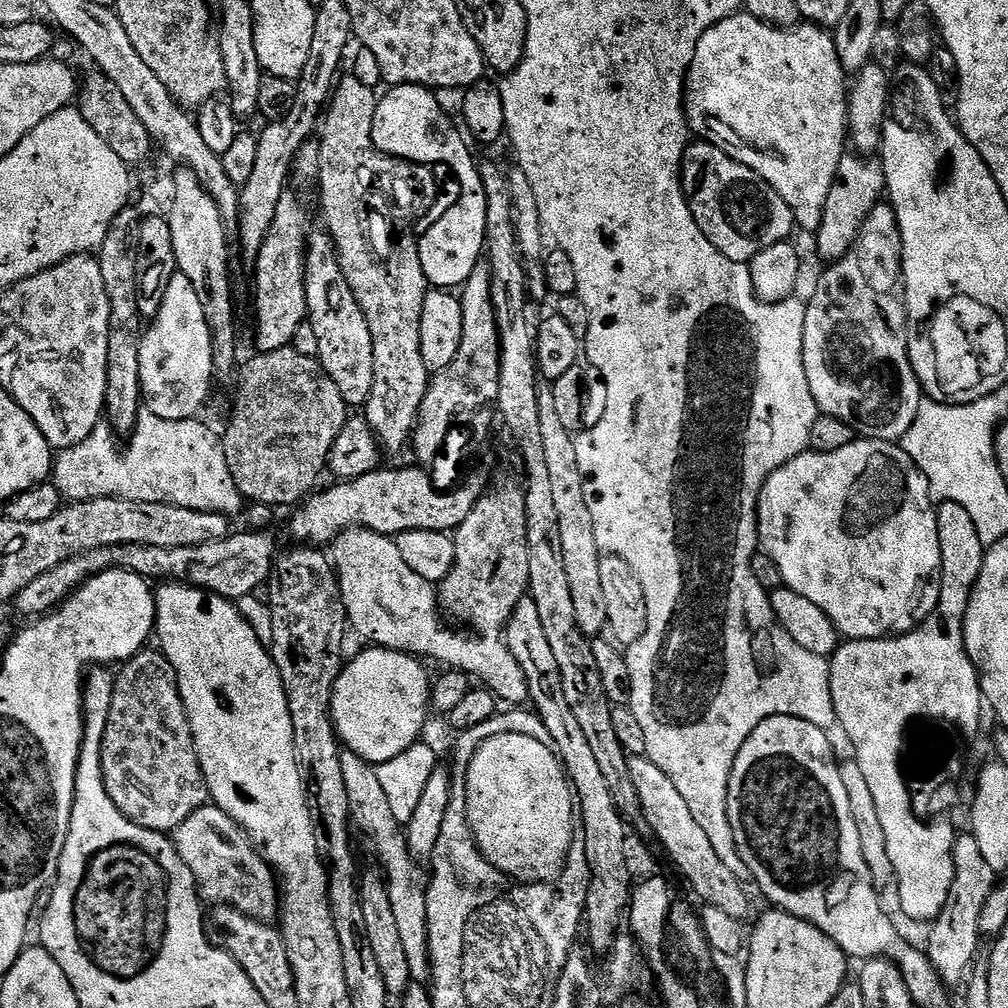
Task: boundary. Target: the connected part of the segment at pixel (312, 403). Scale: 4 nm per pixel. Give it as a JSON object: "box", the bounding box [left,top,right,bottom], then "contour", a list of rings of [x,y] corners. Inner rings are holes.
{"box":[222,346,350,506],"contour":[[[291,346],[273,352],[261,352],[253,355],[253,357],[253,360],[248,360],[245,364],[243,361],[242,367],[239,369],[238,379],[234,384],[236,401],[232,404],[232,417],[228,420],[228,429],[223,429],[222,432],[226,466],[230,466],[230,478],[234,478],[234,486],[238,486],[238,490],[244,495],[245,501],[252,504],[270,504],[273,506],[292,504],[291,506],[296,506],[313,495],[314,489],[317,487],[315,484],[319,482],[320,475],[325,475],[328,455],[334,446],[334,438],[338,438],[338,434],[342,434],[342,426],[346,426],[346,422],[350,418],[350,406],[342,398],[338,386],[334,386],[334,378],[330,378],[330,374],[326,374],[326,370],[320,365],[317,357],[298,354],[298,350],[294,350]]]}

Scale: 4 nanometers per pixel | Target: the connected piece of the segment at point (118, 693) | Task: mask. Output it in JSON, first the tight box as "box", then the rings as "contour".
{"box":[102,647,209,833],"contour":[[[145,647],[116,672],[114,702],[110,702],[110,718],[102,738],[102,776],[110,798],[130,822],[151,832],[175,833],[182,822],[209,803],[208,783],[202,774],[190,730],[188,711],[180,697],[174,666],[155,647]]]}

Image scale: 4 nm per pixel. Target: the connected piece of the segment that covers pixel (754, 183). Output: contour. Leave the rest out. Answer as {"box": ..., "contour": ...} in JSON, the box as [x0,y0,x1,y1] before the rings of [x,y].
{"box":[680,142,794,264],"contour":[[[703,142],[689,143],[684,152],[684,162],[680,170],[680,182],[684,186],[684,196],[690,206],[690,214],[694,214],[694,222],[698,222],[698,230],[710,238],[713,246],[726,258],[739,264],[748,264],[766,246],[783,244],[794,232],[794,221],[790,206],[778,198],[778,194],[754,170],[742,166],[742,162],[734,162],[718,146]]]}

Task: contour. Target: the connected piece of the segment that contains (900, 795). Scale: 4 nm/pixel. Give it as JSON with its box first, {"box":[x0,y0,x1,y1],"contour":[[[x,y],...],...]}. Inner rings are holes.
{"box":[828,501,986,922],"contour":[[[943,501],[936,509],[936,517],[938,518],[938,534],[940,535],[940,545],[942,546],[940,597],[938,598],[936,609],[912,632],[902,632],[898,636],[885,636],[883,640],[848,640],[841,643],[836,653],[830,657],[828,666],[830,670],[830,698],[834,702],[836,722],[841,729],[844,727],[845,734],[852,739],[852,748],[856,751],[853,752],[854,758],[858,762],[858,766],[862,766],[862,775],[866,778],[866,782],[870,786],[870,794],[878,806],[878,819],[882,821],[882,830],[886,833],[886,850],[890,850],[890,862],[894,862],[896,881],[898,882],[898,894],[902,898],[902,913],[905,917],[909,916],[912,920],[925,920],[925,922],[935,920],[936,915],[942,910],[942,906],[946,906],[946,898],[950,894],[950,882],[954,882],[952,847],[954,846],[958,832],[954,824],[932,824],[932,828],[924,828],[924,824],[916,824],[916,820],[912,820],[912,812],[908,812],[908,796],[904,796],[904,784],[900,784],[900,772],[896,772],[896,748],[900,748],[900,728],[904,728],[904,720],[908,720],[908,716],[916,716],[916,712],[928,712],[928,716],[948,716],[952,720],[956,720],[961,724],[965,737],[972,738],[972,735],[980,728],[980,708],[982,709],[980,674],[976,671],[966,650],[964,619],[966,618],[966,606],[970,602],[972,591],[978,582],[978,574],[982,570],[986,545],[978,538],[978,530],[974,527],[974,522],[970,519],[970,514],[966,514],[966,510],[962,510],[962,506],[958,506],[958,502]]]}

